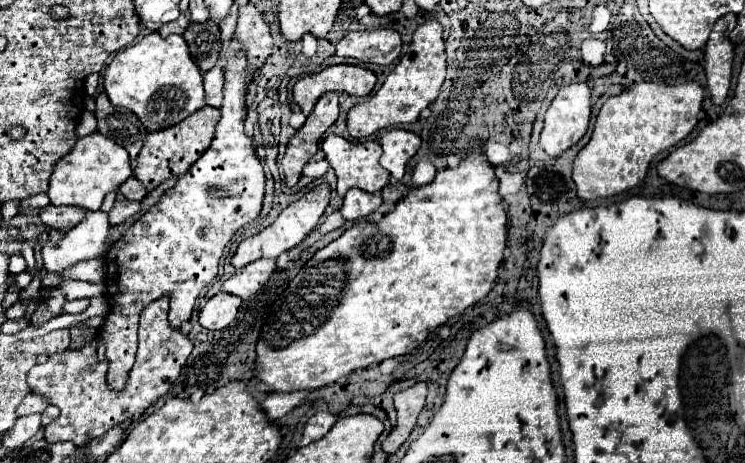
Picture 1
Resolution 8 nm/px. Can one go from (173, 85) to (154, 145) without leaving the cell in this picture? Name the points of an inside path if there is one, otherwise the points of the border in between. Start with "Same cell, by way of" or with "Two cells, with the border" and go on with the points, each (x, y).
Two cells, with the border (148, 132), (173, 127), (173, 125), (184, 121), (191, 113), (196, 113), (206, 104)

